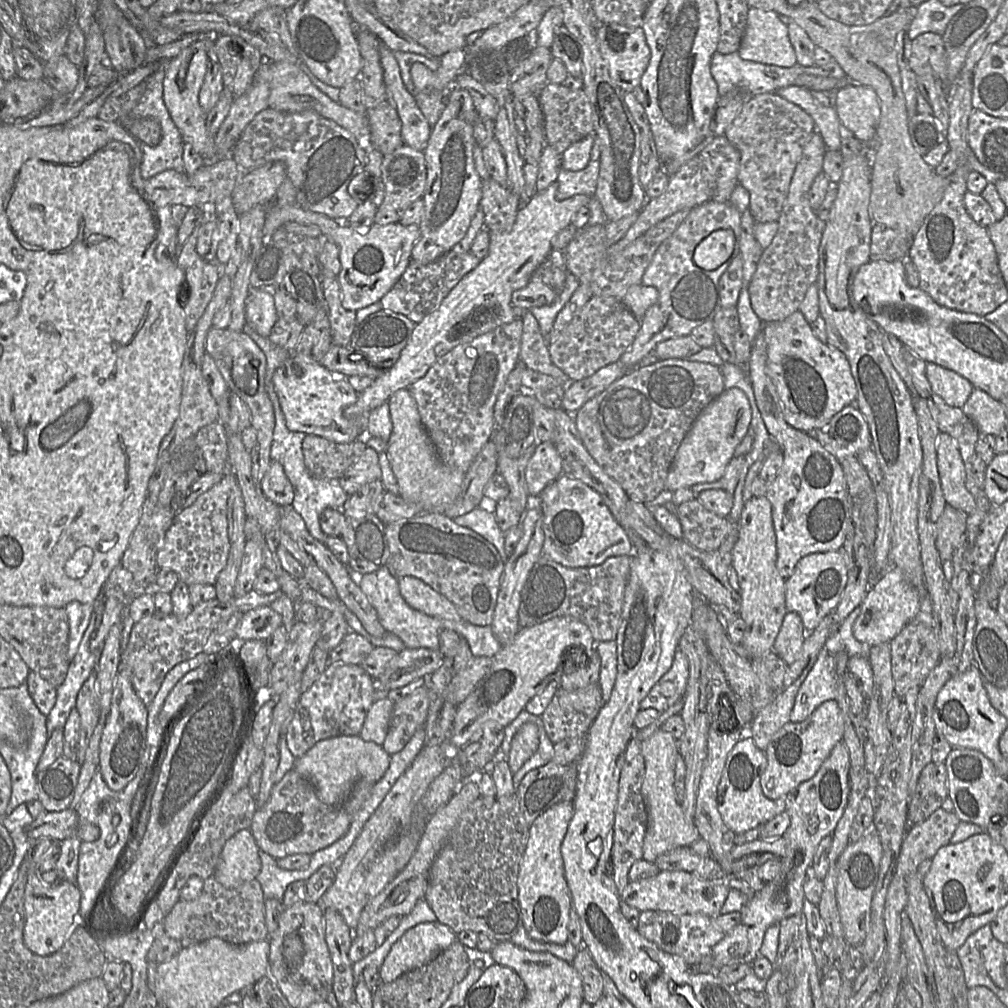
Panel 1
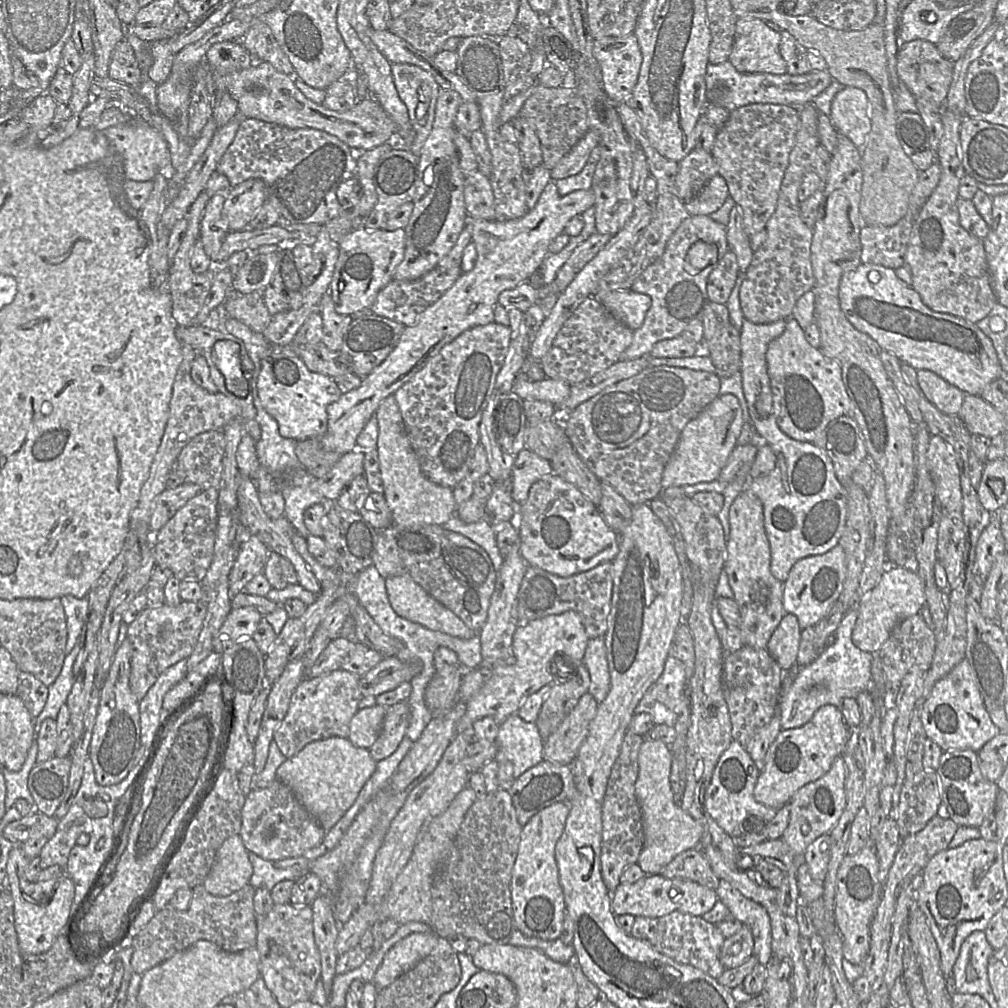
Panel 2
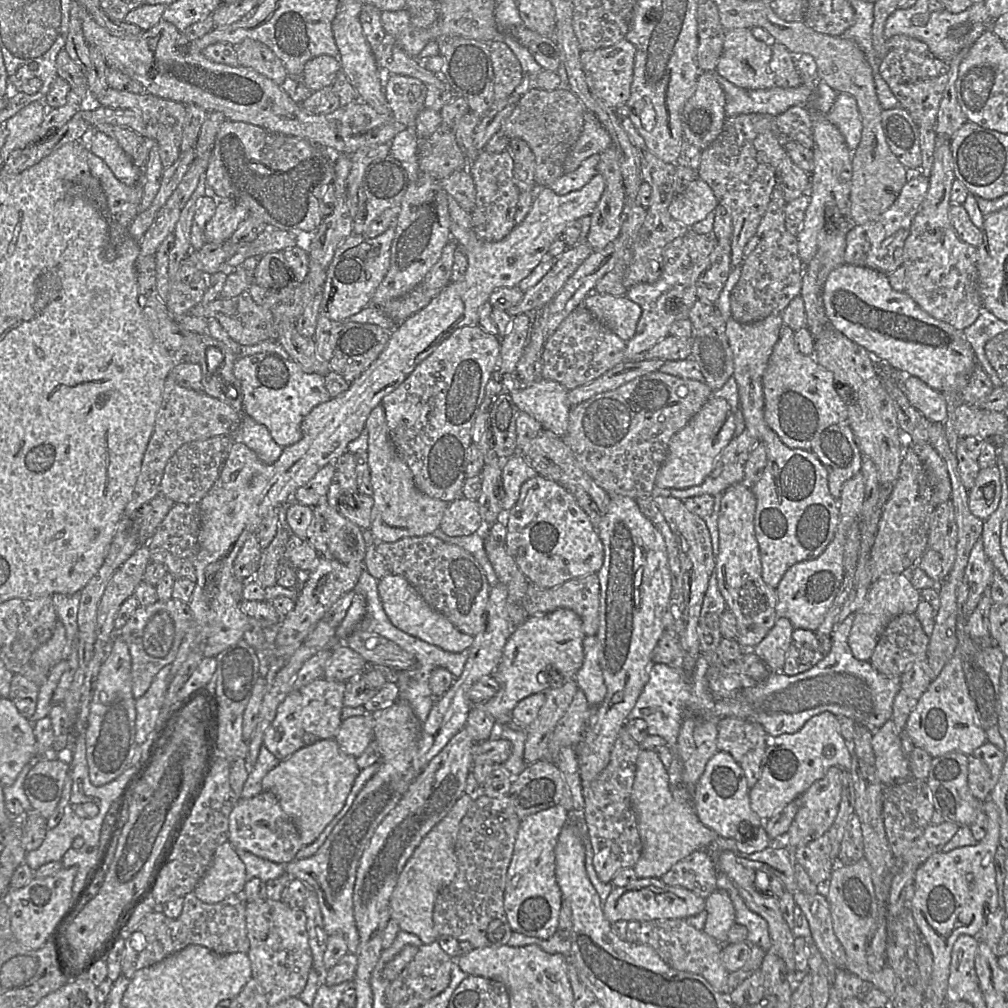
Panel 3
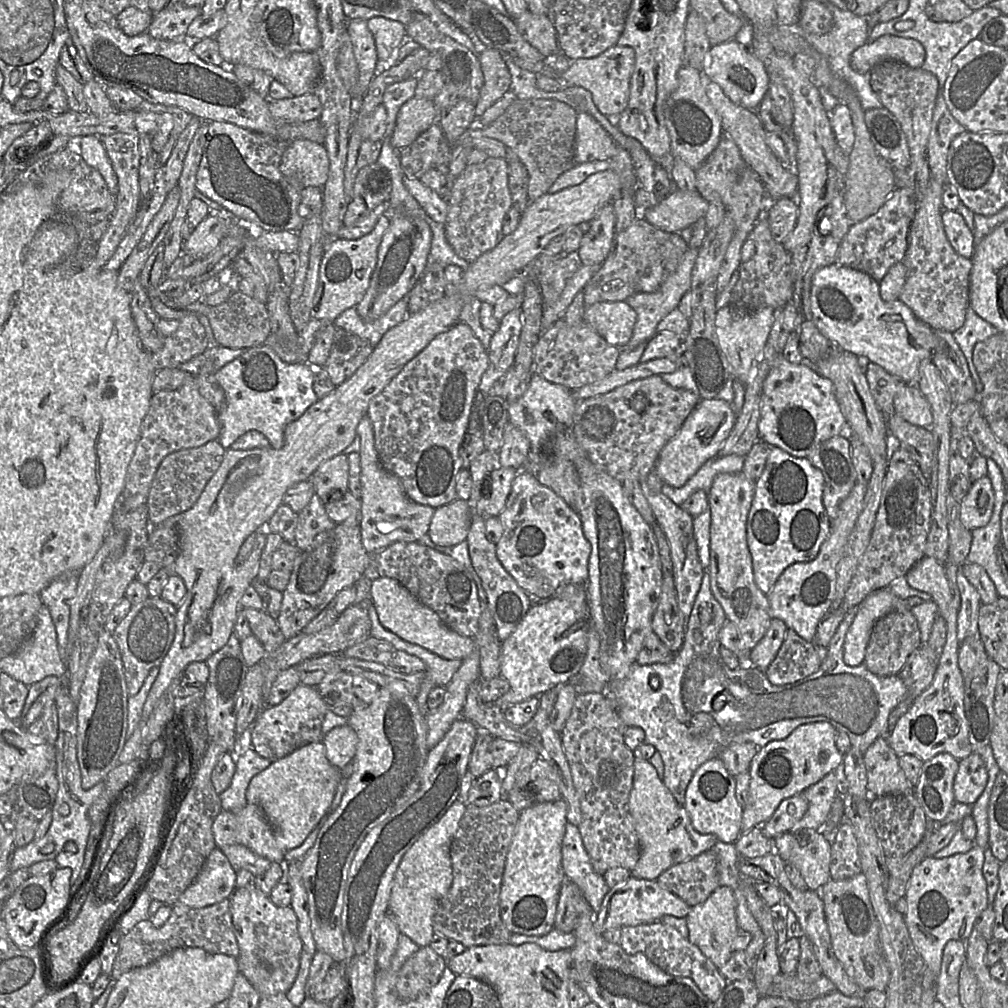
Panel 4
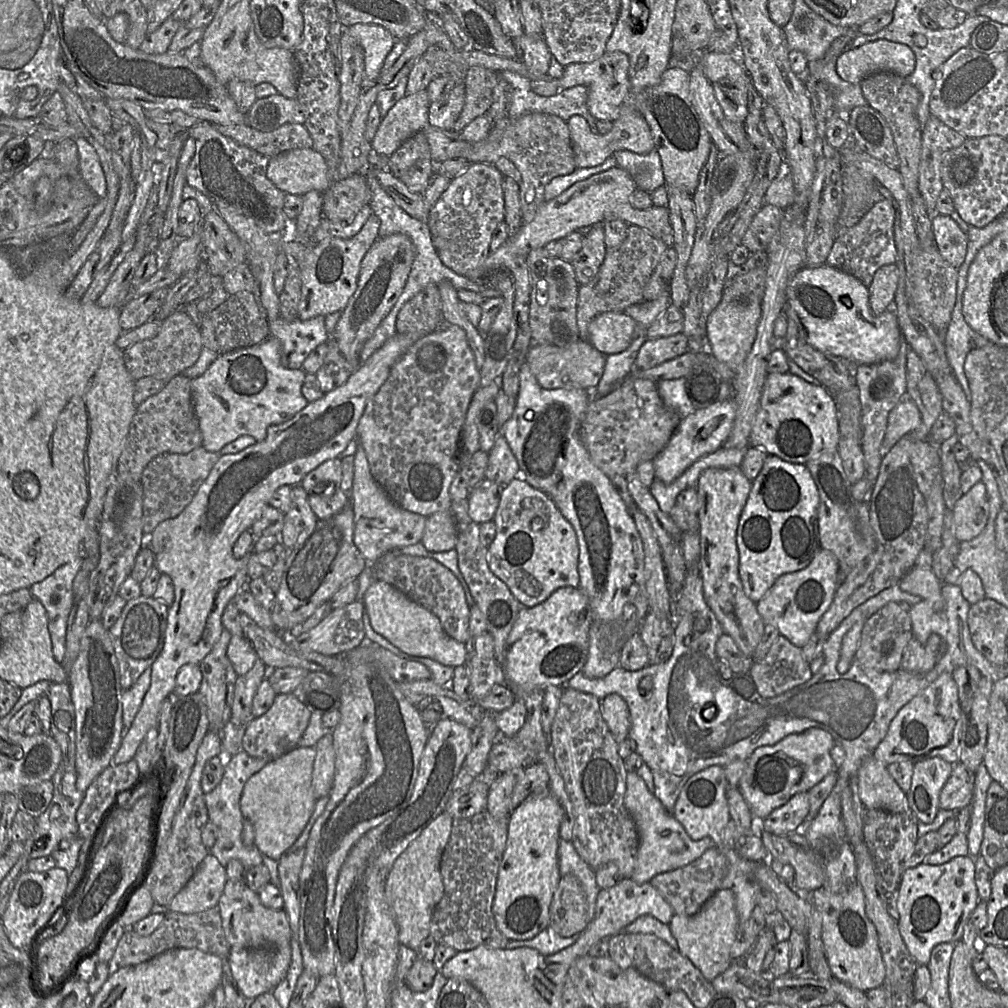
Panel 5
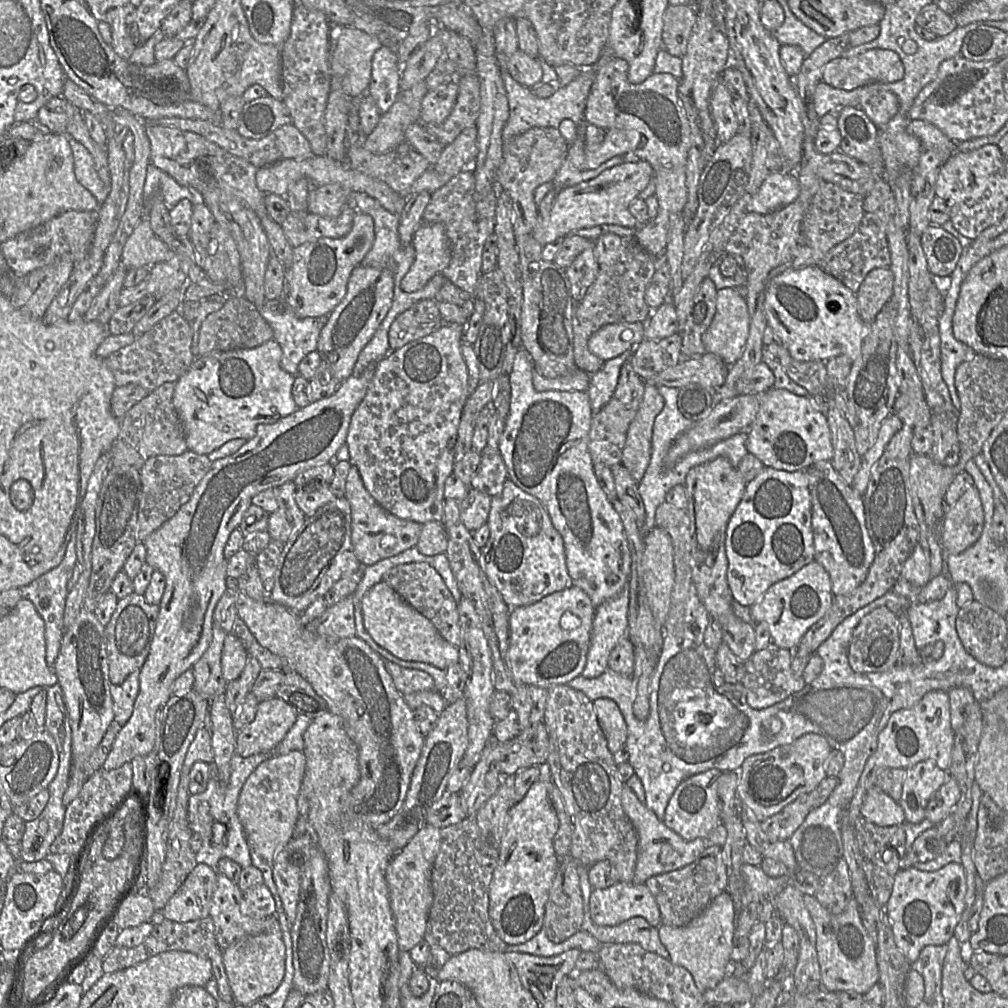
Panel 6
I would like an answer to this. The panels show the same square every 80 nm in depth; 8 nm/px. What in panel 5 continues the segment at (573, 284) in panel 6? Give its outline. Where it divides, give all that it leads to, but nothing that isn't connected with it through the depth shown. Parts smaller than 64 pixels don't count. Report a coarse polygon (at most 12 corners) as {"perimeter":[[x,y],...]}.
{"perimeter":[[604,223],[585,235],[572,261],[579,286],[597,274],[606,253]]}

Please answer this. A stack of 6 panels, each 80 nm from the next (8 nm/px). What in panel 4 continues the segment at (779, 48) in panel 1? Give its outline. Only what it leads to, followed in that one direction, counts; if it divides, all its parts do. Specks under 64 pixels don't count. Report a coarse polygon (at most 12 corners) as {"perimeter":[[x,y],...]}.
{"perimeter":[[735,39],[701,71],[733,103],[755,110],[769,91],[764,64]]}

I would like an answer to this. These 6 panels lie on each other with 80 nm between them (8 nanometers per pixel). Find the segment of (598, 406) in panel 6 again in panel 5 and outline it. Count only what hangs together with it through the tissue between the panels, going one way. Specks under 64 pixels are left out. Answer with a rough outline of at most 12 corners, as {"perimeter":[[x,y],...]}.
{"perimeter":[[638,336],[623,352],[606,357],[593,397],[609,394],[634,370]]}

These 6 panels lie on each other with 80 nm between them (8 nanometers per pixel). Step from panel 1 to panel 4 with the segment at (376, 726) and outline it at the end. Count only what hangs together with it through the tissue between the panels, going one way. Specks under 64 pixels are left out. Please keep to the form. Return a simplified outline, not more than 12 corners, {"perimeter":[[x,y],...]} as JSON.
{"perimeter":[[345,724],[326,733],[327,759],[343,770],[355,756],[358,736]]}

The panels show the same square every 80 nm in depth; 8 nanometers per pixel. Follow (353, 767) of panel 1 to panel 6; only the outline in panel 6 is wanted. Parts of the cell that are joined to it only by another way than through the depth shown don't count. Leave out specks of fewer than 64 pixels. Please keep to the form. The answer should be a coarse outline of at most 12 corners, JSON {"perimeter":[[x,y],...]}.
{"perimeter":[[303,751],[263,761],[237,813],[267,861],[293,837]]}

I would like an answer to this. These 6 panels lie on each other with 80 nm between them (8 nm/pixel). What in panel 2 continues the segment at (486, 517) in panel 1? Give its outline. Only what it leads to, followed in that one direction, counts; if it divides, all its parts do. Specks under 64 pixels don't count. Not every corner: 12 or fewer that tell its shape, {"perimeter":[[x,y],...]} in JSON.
{"perimeter":[[452,516],[445,529],[460,533],[489,555],[495,570],[505,557],[496,528],[486,519],[466,523]]}

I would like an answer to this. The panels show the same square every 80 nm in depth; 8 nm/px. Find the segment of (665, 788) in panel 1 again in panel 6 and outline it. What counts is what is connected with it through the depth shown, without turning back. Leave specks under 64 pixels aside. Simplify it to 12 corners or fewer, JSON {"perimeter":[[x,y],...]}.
{"perimeter":[[624,783],[638,836],[633,882],[683,868],[706,849],[668,828]]}

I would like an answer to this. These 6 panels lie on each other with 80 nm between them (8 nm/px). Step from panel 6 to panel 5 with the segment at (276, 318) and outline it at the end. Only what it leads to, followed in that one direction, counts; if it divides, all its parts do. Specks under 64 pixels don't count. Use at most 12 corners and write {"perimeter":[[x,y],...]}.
{"perimeter":[[323,316],[268,320],[281,345],[280,363],[299,369],[329,340]]}

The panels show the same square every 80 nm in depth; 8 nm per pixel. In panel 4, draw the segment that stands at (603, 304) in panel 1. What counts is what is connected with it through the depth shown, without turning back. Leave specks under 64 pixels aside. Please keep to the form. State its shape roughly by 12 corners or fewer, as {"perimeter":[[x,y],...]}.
{"perimeter":[[559,320],[534,346],[534,373],[576,390],[613,371],[620,348]]}

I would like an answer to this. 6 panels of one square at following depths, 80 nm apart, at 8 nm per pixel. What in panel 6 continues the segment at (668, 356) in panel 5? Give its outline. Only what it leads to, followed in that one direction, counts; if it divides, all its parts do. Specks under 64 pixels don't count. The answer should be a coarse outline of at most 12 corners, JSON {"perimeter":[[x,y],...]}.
{"perimeter":[[679,333],[643,339],[630,358],[647,382],[681,361]]}

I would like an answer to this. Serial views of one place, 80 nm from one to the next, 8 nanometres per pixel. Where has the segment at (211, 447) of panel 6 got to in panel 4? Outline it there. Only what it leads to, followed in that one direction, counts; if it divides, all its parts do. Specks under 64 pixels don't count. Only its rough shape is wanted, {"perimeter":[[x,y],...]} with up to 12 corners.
{"perimeter":[[268,345],[214,373],[225,392],[219,443],[271,447],[319,399],[317,368]]}

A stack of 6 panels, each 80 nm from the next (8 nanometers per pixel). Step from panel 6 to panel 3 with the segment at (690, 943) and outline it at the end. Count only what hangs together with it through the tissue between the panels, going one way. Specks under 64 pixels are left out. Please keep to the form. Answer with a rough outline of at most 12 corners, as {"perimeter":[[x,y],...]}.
{"perimeter":[[716,889],[705,899],[703,931],[722,945],[735,924],[728,893]]}

